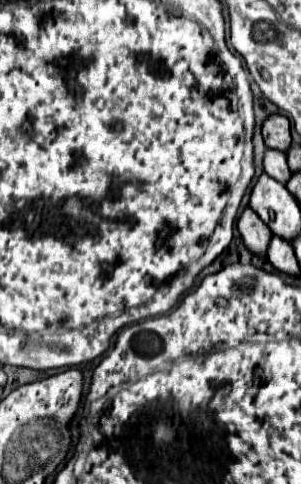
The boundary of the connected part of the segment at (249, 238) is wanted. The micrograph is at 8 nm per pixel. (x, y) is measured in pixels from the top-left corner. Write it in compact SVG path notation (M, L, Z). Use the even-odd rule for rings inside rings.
M244 209L244 213L240 215L238 231L240 231L240 235L244 239L244 245L250 253L266 255L272 233L266 227L266 223L252 209Z

